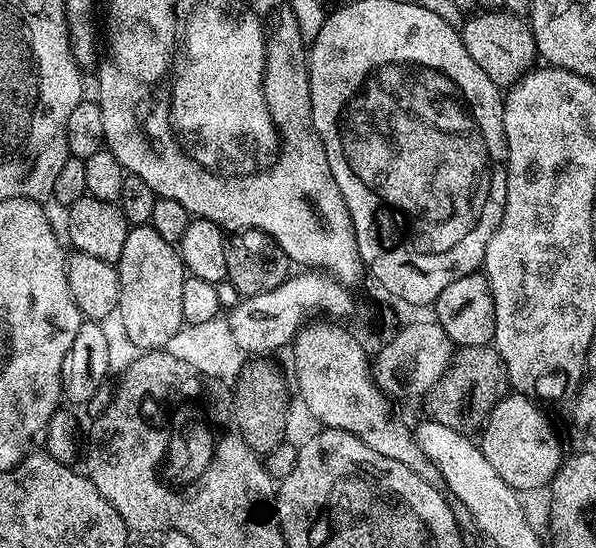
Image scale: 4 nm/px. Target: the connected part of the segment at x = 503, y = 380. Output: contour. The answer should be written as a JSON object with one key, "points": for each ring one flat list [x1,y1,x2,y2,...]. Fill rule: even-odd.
{"points":[[493,345,460,346,455,349,450,366,440,380,436,380,434,387,424,395,426,410,430,413,427,415,433,421,444,424,444,428,470,436,485,423,490,409,504,397,507,390,506,366]]}

